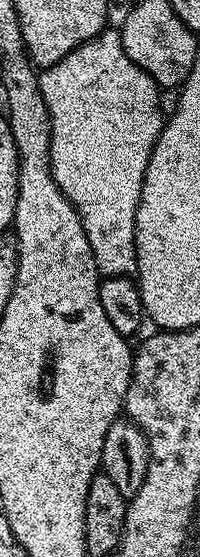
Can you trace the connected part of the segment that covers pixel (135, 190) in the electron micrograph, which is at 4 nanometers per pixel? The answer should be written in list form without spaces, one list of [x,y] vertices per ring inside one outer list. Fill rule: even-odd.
[[[104,29],[95,38],[73,48],[73,52],[57,64],[46,67],[39,74],[39,87],[51,121],[49,160],[53,180],[71,201],[77,216],[81,216],[100,275],[121,278],[135,274],[137,204],[141,200],[149,156],[163,131],[165,110],[163,114],[163,106],[159,103],[160,87],[137,64],[133,64],[133,60],[129,60],[119,30],[111,29]]]

